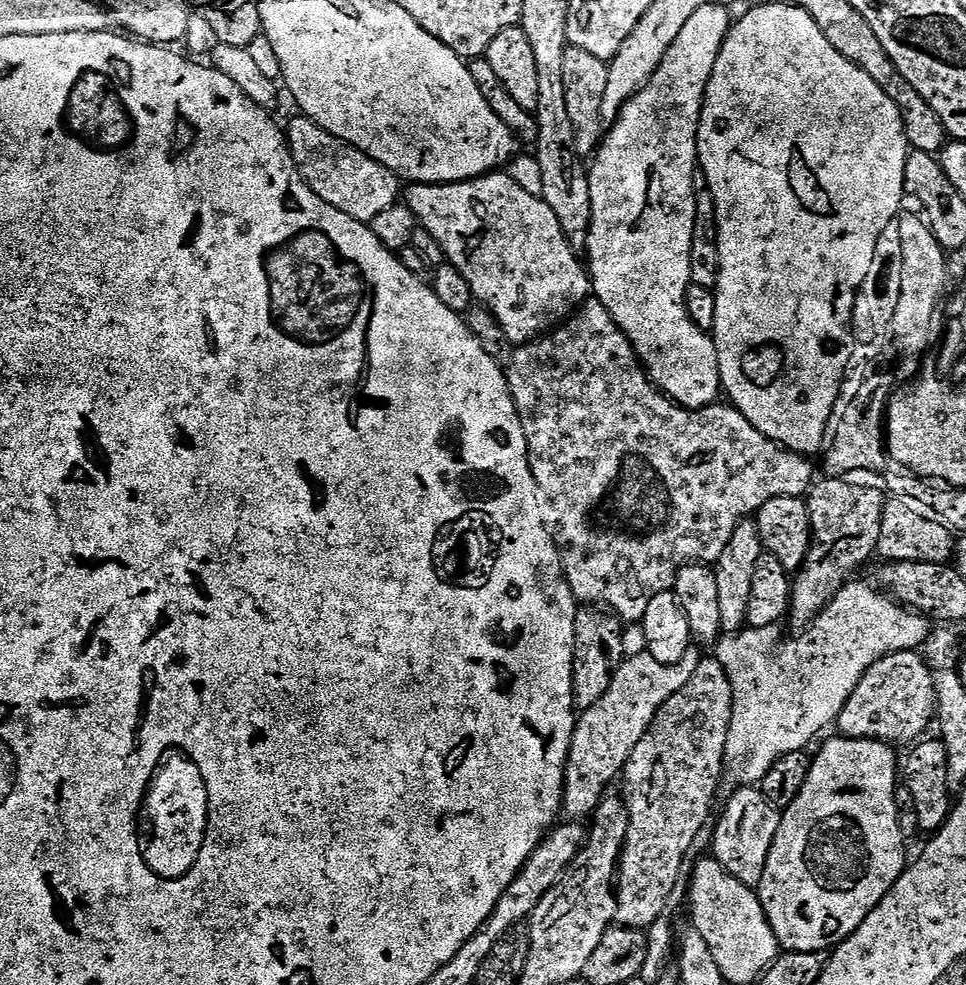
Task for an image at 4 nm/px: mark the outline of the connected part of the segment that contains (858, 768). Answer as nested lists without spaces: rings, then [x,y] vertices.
[[[833,736],[813,760],[811,757],[803,777],[804,785],[784,816],[782,812],[768,856],[762,862],[760,904],[774,930],[777,945],[785,952],[823,952],[853,936],[906,867],[906,837],[900,833],[896,806],[898,756],[896,760],[893,745],[883,740]]]

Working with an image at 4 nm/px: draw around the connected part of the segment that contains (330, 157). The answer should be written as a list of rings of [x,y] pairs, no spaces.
[[[296,114],[288,128],[286,124],[286,139],[300,177],[318,198],[322,198],[322,202],[334,206],[334,210],[342,210],[342,214],[350,214],[350,218],[371,225],[372,220],[382,214],[382,210],[390,210],[390,206],[401,199],[401,181],[390,169],[371,160],[365,152],[334,138],[307,116]]]

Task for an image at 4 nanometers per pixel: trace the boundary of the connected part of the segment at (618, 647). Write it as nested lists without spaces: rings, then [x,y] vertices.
[[[600,606],[577,607],[570,645],[572,662],[572,695],[577,709],[583,710],[598,702],[606,692],[612,674],[622,659],[624,636],[620,633],[621,621],[611,611]]]

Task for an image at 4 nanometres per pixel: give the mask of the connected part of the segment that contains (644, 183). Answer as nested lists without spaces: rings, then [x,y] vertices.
[[[709,2],[702,6],[702,10],[694,10],[694,15],[682,26],[678,38],[670,46],[670,50],[660,59],[660,63],[649,76],[647,84],[637,91],[636,95],[624,101],[619,109],[614,123],[607,129],[606,135],[601,139],[600,147],[594,153],[594,159],[587,169],[588,185],[590,186],[590,206],[592,207],[592,225],[588,231],[587,267],[590,269],[590,288],[595,299],[610,310],[614,322],[628,336],[628,341],[640,358],[640,363],[648,379],[681,408],[707,408],[709,404],[717,403],[721,395],[720,371],[716,362],[716,342],[707,331],[704,332],[698,325],[692,324],[692,316],[684,306],[684,295],[688,292],[688,283],[692,280],[692,239],[696,236],[696,180],[698,184],[698,157],[696,154],[696,135],[700,125],[700,111],[704,105],[706,86],[712,77],[714,62],[718,62],[718,54],[724,45],[724,39],[728,36],[730,27],[729,9],[724,8],[718,2]]]

